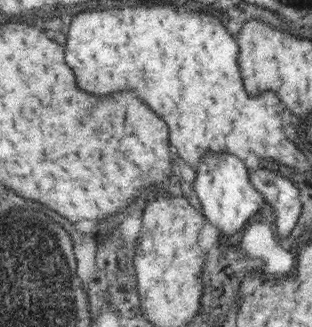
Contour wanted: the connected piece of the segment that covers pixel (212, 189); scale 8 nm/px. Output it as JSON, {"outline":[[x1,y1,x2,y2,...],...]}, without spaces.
{"outline":[[207,152,205,156,201,156,201,164,197,168,193,190,203,206,203,215,209,223,219,229,219,236,222,240,227,240,223,236,235,234,245,224,245,220,249,220,263,206,263,195,253,187,249,174,249,164,233,153,211,154]]}

